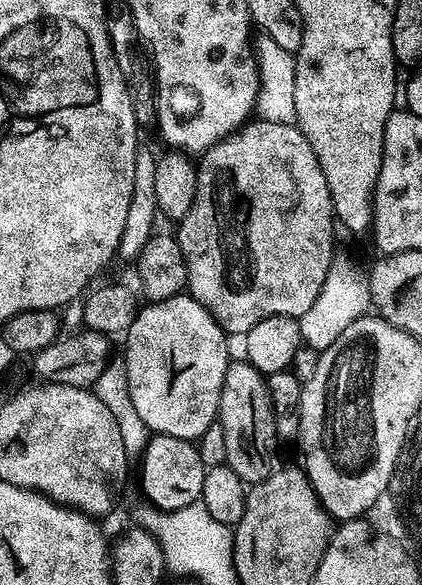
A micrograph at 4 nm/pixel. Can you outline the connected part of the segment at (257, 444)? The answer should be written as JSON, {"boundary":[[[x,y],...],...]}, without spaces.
{"boundary":[[[229,361],[226,368],[226,376],[220,389],[220,413],[218,421],[226,432],[226,464],[231,470],[238,472],[238,476],[244,483],[255,484],[266,480],[272,475],[274,469],[272,457],[276,454],[276,442],[278,443],[276,417],[272,411],[272,401],[270,400],[270,392],[268,391],[265,375],[258,373],[248,361],[239,361]]]}

